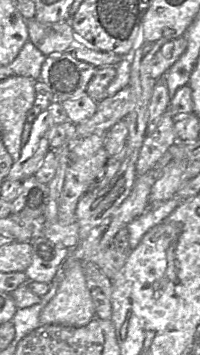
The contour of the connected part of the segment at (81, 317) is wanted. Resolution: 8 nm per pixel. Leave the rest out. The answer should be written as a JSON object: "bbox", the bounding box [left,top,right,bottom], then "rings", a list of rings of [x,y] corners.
{"bbox":[40,263,95,327],"rings":[[[83,263],[71,264],[55,296],[41,311],[40,324],[82,327],[94,317],[95,306],[86,284]]]}

